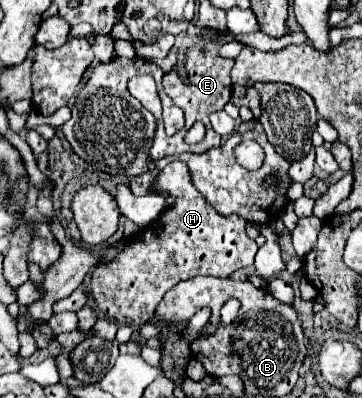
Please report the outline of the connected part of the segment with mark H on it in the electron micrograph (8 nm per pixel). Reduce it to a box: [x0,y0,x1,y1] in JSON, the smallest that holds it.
[91,162,257,326]

